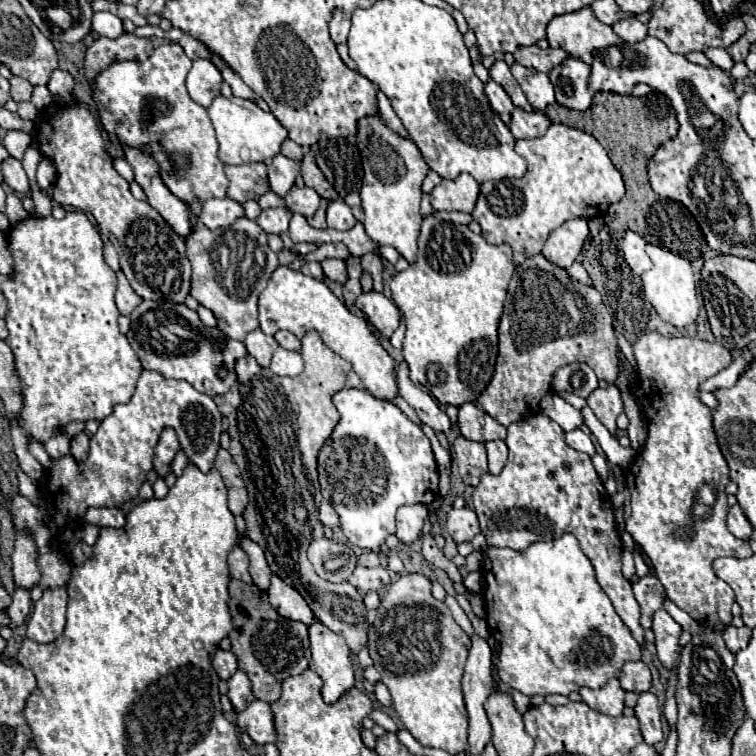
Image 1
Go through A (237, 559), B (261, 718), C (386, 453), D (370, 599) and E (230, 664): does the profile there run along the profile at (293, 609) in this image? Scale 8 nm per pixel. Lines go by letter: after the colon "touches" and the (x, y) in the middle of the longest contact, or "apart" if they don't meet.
A: apart
B: apart
C: apart
D: apart
E: apart

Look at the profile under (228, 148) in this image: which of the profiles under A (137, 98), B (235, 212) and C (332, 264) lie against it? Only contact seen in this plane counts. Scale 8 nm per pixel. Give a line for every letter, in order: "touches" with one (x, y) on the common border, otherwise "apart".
A: touches (215, 137)
B: apart
C: apart

